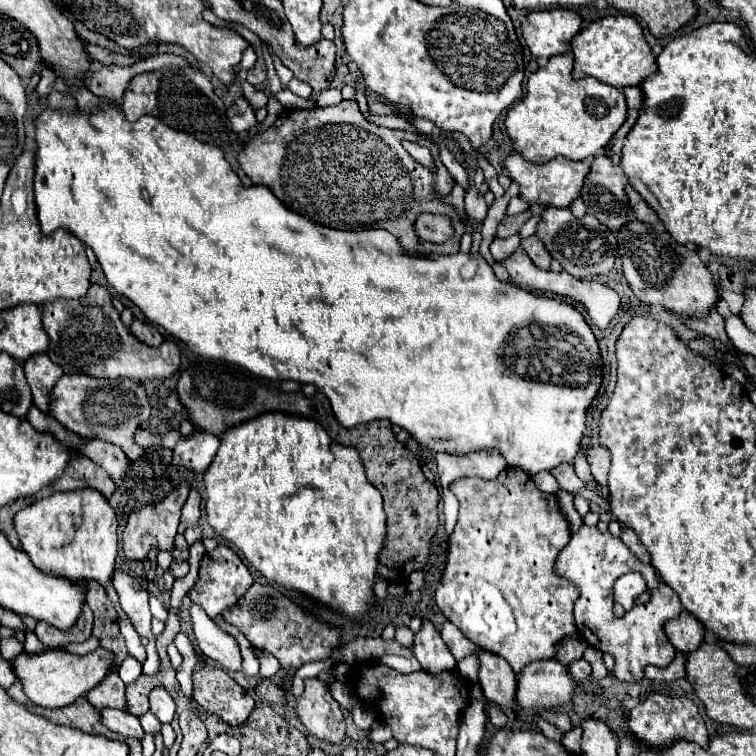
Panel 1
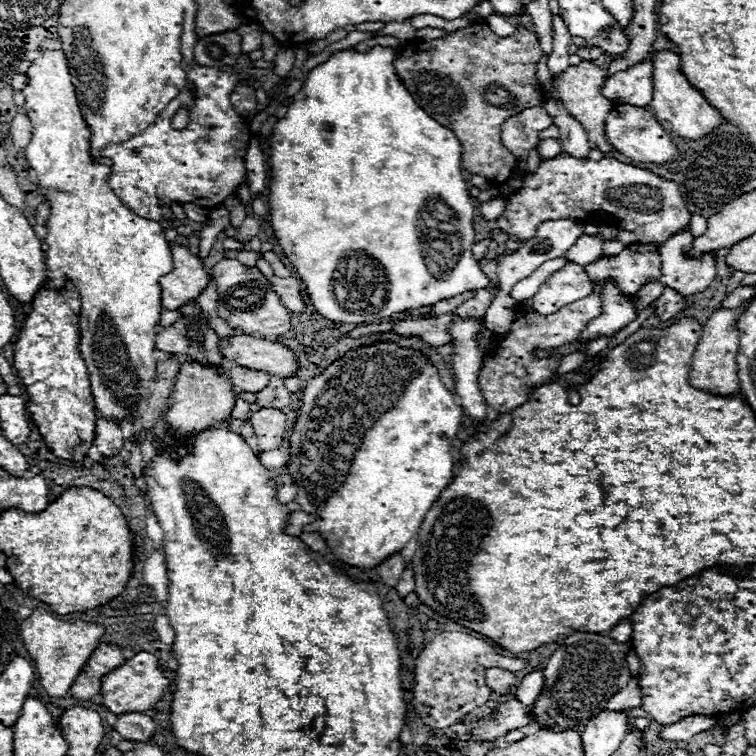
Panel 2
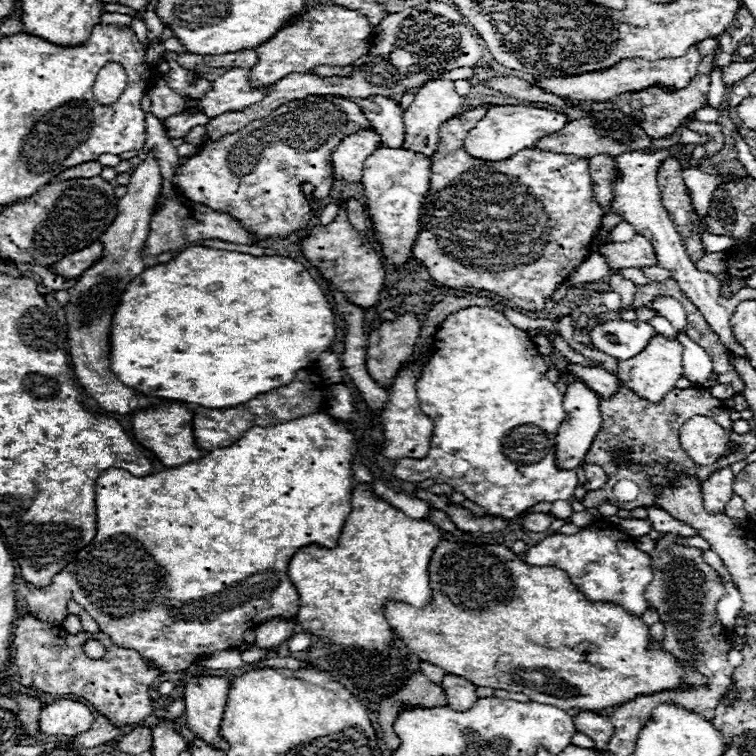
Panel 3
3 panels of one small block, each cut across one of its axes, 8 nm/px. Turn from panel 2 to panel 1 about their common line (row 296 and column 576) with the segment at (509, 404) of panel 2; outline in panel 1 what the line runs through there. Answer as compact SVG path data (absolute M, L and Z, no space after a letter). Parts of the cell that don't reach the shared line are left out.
M506 468L494 480L458 478L450 484L450 490L460 502L460 516L450 536L448 562L436 588L440 612L478 648L502 656L516 674L528 662L554 658L554 644L576 632L572 606L580 596L574 582L556 574L556 558L570 542L570 524L558 508L558 496L540 492L520 468Z

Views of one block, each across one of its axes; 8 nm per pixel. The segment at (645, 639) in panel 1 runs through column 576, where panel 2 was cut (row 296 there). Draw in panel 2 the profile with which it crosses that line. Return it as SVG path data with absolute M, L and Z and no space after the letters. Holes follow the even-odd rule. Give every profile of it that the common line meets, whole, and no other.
M566 264L562 270L548 276L548 280L536 292L536 296L524 300L522 304L542 316L548 316L558 312L566 304L572 304L580 298L590 296L594 288L596 288L596 282L588 278L582 266ZM606 280L600 300L602 300L602 314L596 316L596 320L592 320L588 324L588 328L578 336L576 342L568 342L554 350L536 350L536 356L550 358L550 356L558 354L562 358L572 352L586 352L588 342L596 340L600 336L612 336L612 334L620 332L624 326L628 326L638 316L638 310L634 306L632 298L626 296L624 292L620 292L618 284L614 280Z

